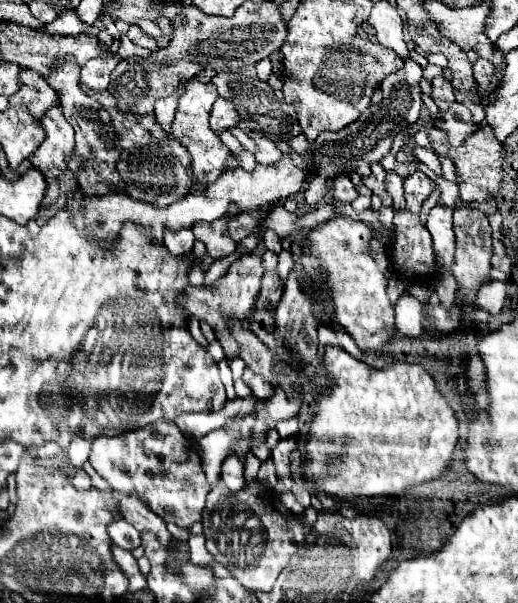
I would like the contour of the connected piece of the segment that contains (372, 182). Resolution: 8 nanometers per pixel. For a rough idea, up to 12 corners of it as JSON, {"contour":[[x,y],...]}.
{"contour":[[382,164],[372,166],[372,174],[364,178],[384,206],[392,206],[392,198],[386,194],[384,178],[386,170]]}

